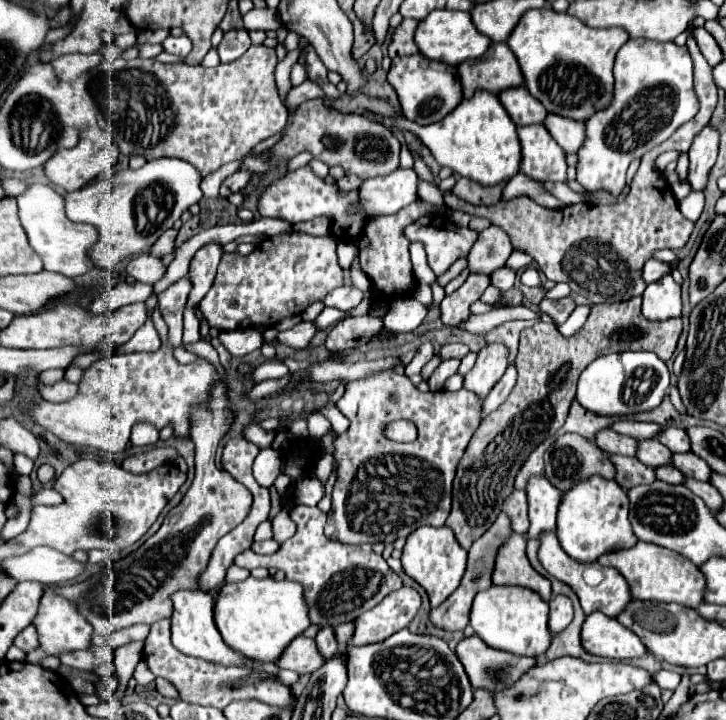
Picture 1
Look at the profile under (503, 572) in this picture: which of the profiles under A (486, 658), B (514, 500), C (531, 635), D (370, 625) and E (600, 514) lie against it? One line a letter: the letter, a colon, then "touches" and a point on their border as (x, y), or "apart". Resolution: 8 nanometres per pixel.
A: apart
B: touches (519, 534)
C: touches (524, 587)
D: apart
E: apart

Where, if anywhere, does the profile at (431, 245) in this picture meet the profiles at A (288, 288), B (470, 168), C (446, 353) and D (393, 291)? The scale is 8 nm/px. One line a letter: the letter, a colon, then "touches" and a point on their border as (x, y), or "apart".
A: apart
B: apart
C: apart
D: touches (412, 223)

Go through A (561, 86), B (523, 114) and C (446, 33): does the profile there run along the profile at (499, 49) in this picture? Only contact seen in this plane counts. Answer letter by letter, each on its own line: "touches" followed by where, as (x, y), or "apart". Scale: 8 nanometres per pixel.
A: touches (517, 61)
B: touches (511, 87)
C: touches (477, 58)

